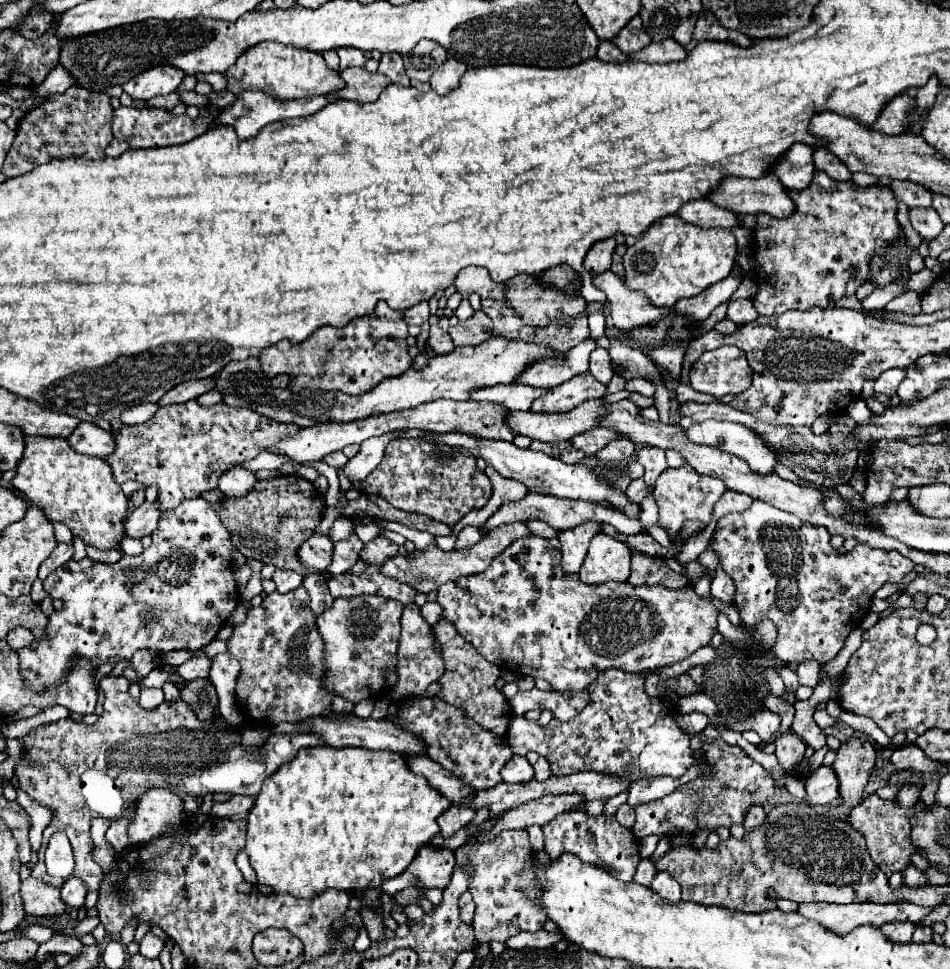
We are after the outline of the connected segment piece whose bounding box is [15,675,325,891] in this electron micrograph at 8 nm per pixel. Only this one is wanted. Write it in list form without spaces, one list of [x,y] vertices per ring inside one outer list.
[[[107,675],[101,681],[105,703],[103,715],[93,725],[85,725],[73,719],[59,719],[55,723],[47,723],[25,735],[21,741],[25,745],[25,757],[15,767],[15,775],[19,779],[19,787],[39,805],[45,805],[53,811],[51,823],[43,833],[43,845],[39,851],[39,861],[31,869],[31,877],[43,879],[51,883],[49,873],[45,871],[45,849],[47,841],[53,833],[63,831],[73,849],[75,849],[75,877],[79,877],[89,891],[97,891],[103,879],[103,871],[91,859],[93,841],[89,837],[89,827],[93,817],[107,817],[119,819],[123,813],[131,819],[131,801],[141,797],[145,789],[153,787],[169,787],[173,793],[191,793],[193,797],[203,797],[205,793],[231,793],[231,795],[257,795],[265,777],[275,773],[279,765],[291,761],[301,747],[317,747],[325,745],[325,739],[317,733],[279,733],[271,735],[267,745],[259,749],[259,753],[247,753],[239,745],[239,733],[227,733],[227,723],[219,717],[217,725],[203,725],[191,713],[191,707],[185,705],[181,699],[175,703],[163,701],[155,709],[143,709],[133,697],[129,695],[129,681],[125,677],[111,677]]]

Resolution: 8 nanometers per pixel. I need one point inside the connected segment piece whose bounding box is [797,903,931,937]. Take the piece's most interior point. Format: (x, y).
(840, 919)

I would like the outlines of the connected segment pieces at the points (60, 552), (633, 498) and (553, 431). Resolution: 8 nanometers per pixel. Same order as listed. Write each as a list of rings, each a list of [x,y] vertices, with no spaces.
[[[57,543],[55,551],[43,561],[43,565],[41,565],[41,569],[39,569],[41,581],[43,581],[51,571],[55,571],[55,569],[61,567],[63,563],[67,563],[71,557],[73,557],[73,545],[69,545],[69,543]]]
[[[639,479],[639,481],[631,481],[631,485],[627,487],[627,491],[625,491],[625,495],[629,497],[629,501],[631,503],[641,503],[641,499],[647,495],[647,485],[645,485],[645,481],[643,479]]]
[[[603,399],[585,401],[583,405],[567,413],[533,413],[533,411],[509,411],[505,425],[517,433],[543,443],[567,441],[575,433],[583,433],[595,427],[595,417],[603,413]]]

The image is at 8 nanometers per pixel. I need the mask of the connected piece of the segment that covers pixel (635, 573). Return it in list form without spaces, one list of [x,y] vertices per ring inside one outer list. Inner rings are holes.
[[[633,555],[631,557],[631,577],[627,579],[631,585],[663,585],[669,589],[685,589],[689,579],[681,573],[675,573],[663,559],[649,555]]]

